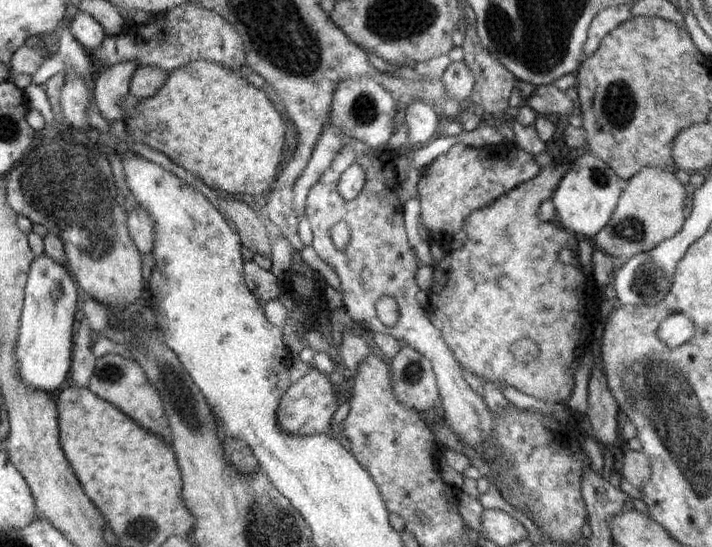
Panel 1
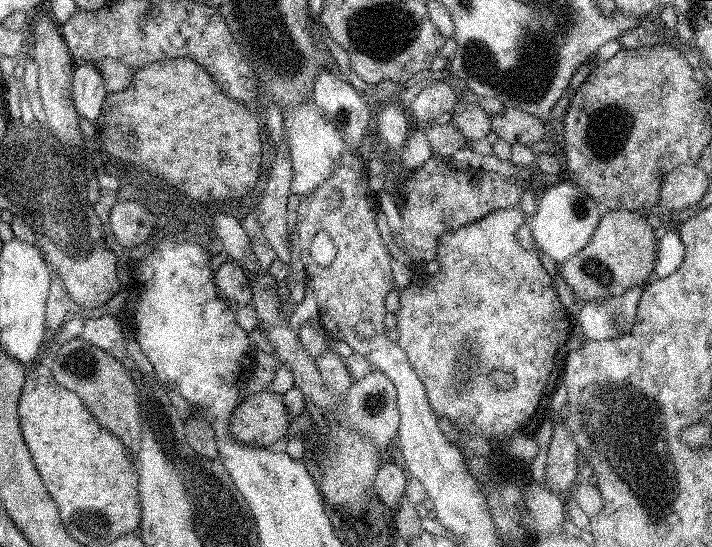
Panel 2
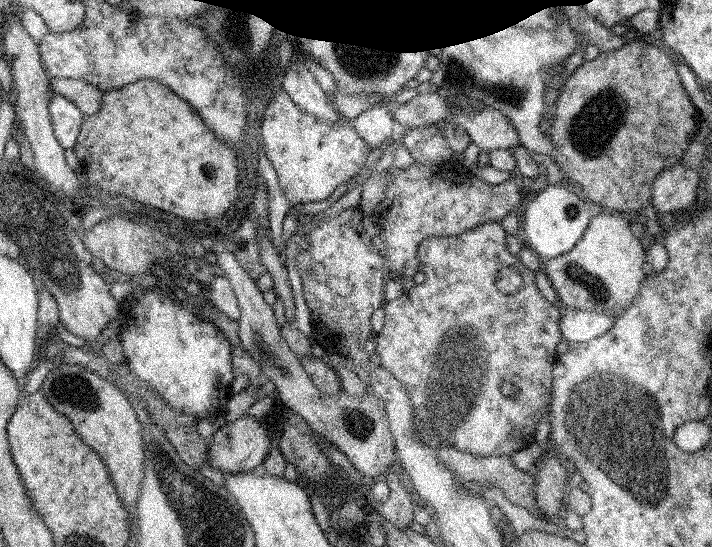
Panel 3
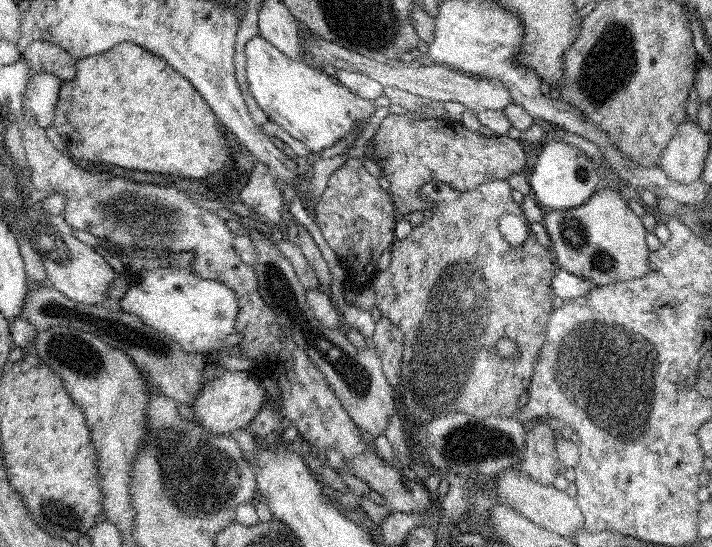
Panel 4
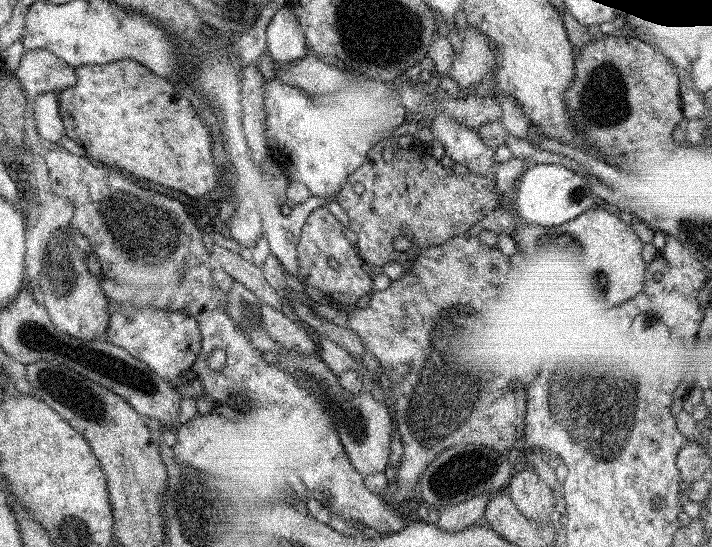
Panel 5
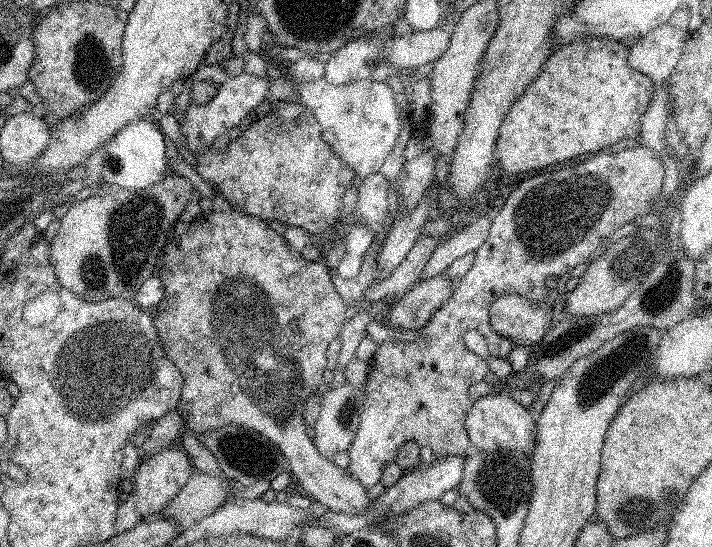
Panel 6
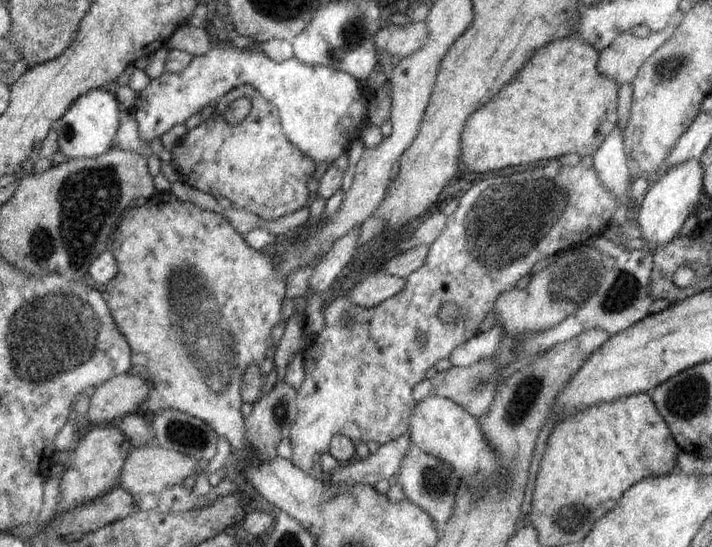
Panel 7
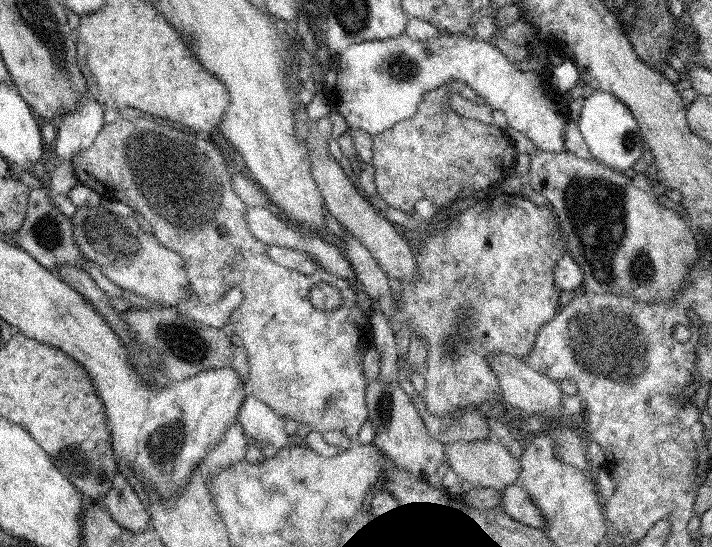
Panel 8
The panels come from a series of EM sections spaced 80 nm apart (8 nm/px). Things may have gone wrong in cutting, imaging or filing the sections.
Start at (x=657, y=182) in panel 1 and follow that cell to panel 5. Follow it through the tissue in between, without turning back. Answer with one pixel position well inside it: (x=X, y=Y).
(x=591, y=264)

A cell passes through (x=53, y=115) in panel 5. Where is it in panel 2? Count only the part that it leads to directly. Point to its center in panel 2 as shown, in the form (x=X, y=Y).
(x=90, y=92)

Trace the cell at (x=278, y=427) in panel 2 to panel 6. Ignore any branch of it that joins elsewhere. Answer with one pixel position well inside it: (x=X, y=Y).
(x=495, y=422)

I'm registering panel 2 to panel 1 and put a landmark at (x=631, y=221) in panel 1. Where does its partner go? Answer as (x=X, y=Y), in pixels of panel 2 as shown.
(x=597, y=256)

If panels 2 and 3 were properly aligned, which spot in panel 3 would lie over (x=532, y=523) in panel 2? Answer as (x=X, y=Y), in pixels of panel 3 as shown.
(x=528, y=528)

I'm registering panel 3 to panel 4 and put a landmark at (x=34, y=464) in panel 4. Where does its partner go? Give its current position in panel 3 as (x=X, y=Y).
(x=55, y=501)

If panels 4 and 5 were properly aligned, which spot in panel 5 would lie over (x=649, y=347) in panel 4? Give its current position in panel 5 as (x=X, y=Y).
(x=630, y=374)

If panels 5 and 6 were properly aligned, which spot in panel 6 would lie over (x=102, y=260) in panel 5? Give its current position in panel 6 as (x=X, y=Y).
(x=598, y=239)

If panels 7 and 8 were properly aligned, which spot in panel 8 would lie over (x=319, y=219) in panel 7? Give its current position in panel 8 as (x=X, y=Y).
(x=363, y=196)

